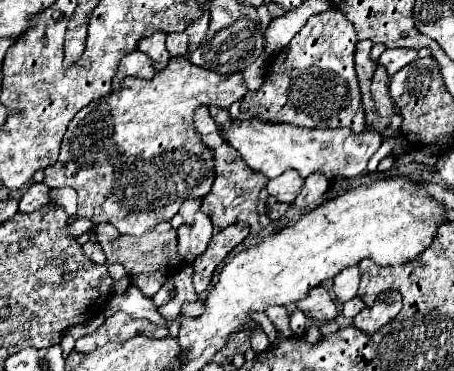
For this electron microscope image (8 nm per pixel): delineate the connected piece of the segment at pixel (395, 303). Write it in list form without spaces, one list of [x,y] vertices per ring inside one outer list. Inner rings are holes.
[[[397,290],[381,292],[381,296],[375,300],[375,304],[371,308],[363,308],[355,316],[353,326],[363,330],[365,334],[377,332],[381,326],[391,322],[401,312],[401,306],[403,306],[403,302],[401,302],[401,294]]]

